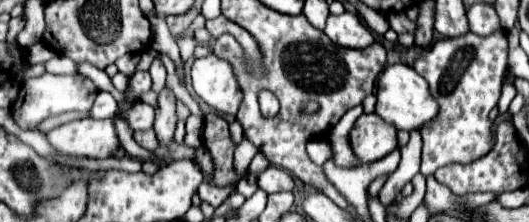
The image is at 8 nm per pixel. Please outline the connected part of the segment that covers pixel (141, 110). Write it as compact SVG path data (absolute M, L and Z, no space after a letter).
M136 103L130 111L124 113L124 117L134 131L150 129L154 125L154 107L148 103Z

